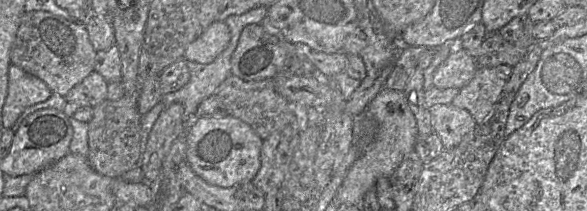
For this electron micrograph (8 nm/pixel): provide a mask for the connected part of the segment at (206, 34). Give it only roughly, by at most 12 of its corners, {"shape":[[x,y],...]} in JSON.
{"shape":[[212,22],[183,59],[209,64],[228,46],[230,30]]}

